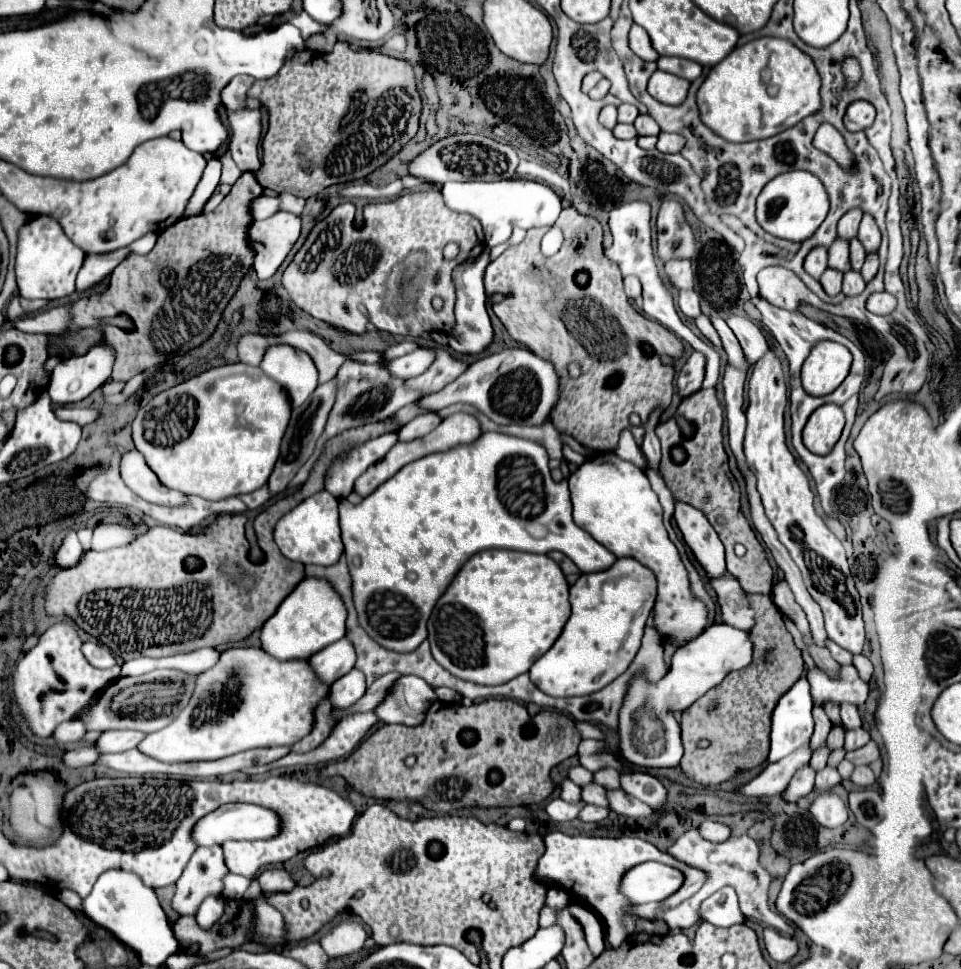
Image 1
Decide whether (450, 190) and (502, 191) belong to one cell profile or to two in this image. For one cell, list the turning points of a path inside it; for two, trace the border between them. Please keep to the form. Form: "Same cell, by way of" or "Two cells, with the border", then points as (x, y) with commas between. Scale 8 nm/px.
Same cell, by way of (476, 194)

